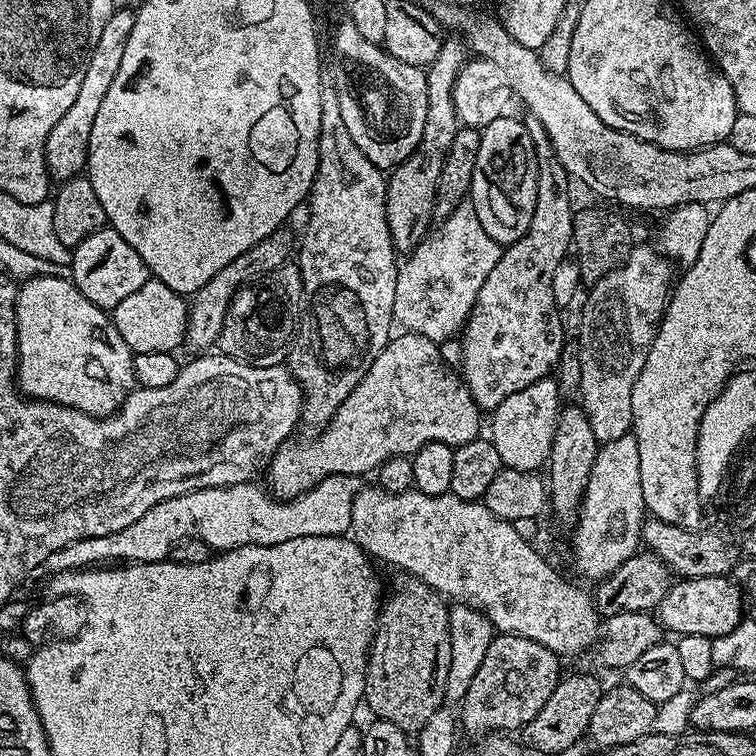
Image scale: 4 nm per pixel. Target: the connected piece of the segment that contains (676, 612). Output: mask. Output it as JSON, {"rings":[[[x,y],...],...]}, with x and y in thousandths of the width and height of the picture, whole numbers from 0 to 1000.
{"rings":[[[917,762],[893,769],[868,807],[874,827],[894,841],[927,839],[946,845],[975,831],[984,817],[983,779],[956,762]]]}

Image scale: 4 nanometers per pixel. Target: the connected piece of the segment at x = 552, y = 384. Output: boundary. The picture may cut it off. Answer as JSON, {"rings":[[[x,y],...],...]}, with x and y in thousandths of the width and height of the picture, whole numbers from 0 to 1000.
{"rings":[[[734,501],[713,503],[685,521],[675,521],[669,532],[649,541],[651,573],[648,581],[653,595],[659,595],[663,615],[687,624],[708,624],[725,612],[730,594],[733,553],[741,549],[743,520]]]}

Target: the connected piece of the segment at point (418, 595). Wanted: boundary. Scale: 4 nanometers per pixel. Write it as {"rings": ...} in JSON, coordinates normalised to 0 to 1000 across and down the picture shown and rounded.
{"rings":[[[525,761],[519,772],[519,784],[507,790],[497,836],[487,856],[487,872],[481,885],[481,925],[491,944],[499,952],[521,955],[533,968],[550,971],[563,960],[574,942],[589,930],[591,888],[598,874],[598,840],[593,827],[593,806],[589,790],[560,772],[554,762]]]}

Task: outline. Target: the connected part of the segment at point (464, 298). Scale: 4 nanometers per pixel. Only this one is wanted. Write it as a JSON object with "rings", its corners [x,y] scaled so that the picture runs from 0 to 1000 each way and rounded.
{"rings":[[[615,262],[593,287],[581,292],[575,306],[538,335],[536,344],[540,345],[528,351],[521,384],[520,425],[533,438],[558,442],[558,447],[578,452],[589,452],[602,439],[604,443],[630,403],[632,384],[638,384],[643,362],[659,352],[663,332],[664,325],[653,320],[643,304],[638,304],[638,294],[632,294],[632,283],[623,263]]]}

